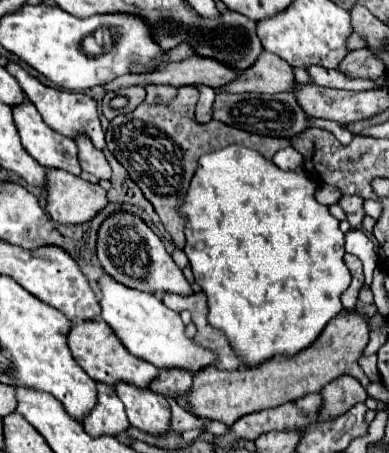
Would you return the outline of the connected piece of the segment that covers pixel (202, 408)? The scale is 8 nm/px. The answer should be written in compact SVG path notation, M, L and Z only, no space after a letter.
M343 310L327 324L327 328L317 338L315 344L311 344L307 350L301 350L291 358L271 358L261 366L249 370L239 368L233 372L223 372L213 366L207 366L207 370L199 370L199 374L193 374L191 390L187 394L181 394L177 398L177 404L199 418L219 420L231 426L245 414L281 406L309 392L319 392L325 384L343 374L351 374L357 380L361 380L363 386L367 386L369 378L357 364L367 342L369 342L369 324L365 316L359 314L357 310Z

